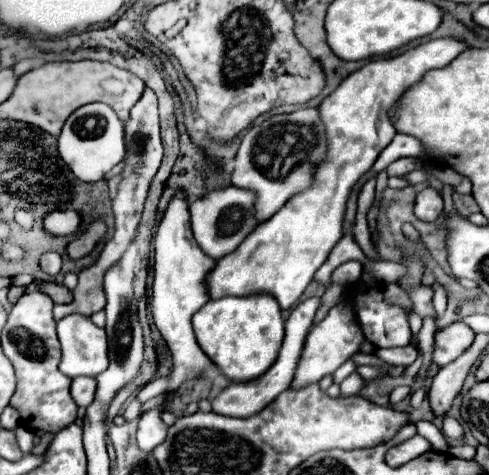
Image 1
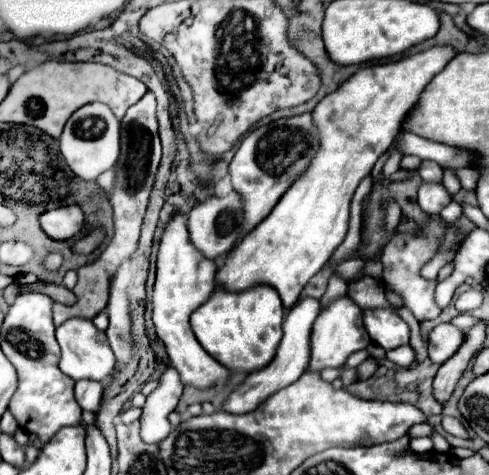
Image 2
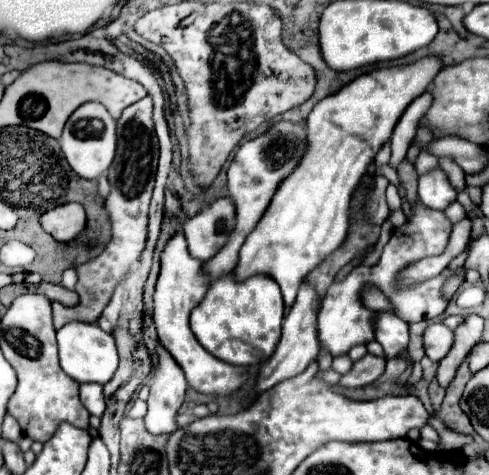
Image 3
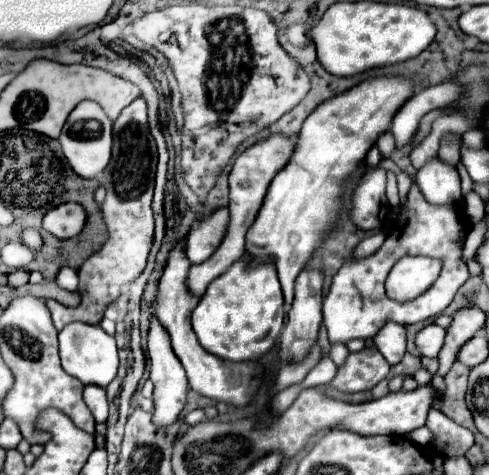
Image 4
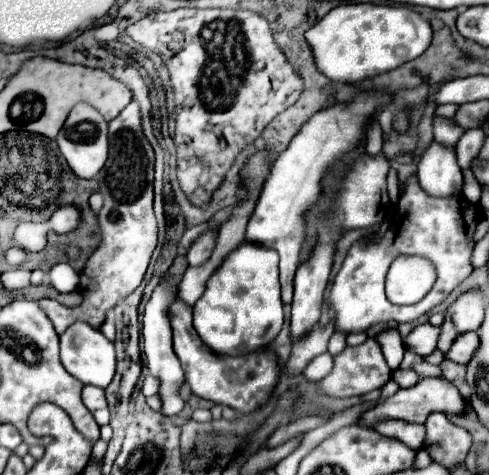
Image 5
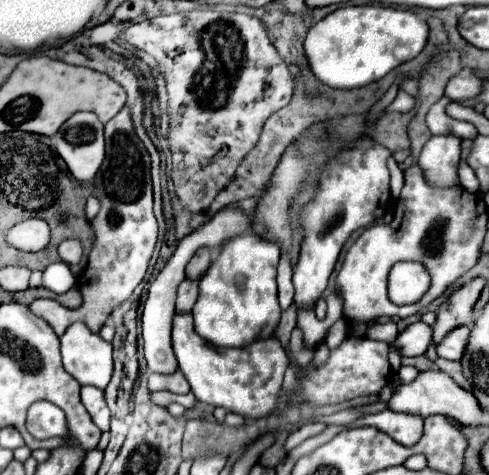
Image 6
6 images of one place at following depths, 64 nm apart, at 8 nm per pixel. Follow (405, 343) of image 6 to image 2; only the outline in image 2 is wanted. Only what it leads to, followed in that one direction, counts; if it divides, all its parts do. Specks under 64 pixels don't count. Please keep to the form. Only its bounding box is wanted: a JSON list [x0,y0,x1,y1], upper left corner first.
[428,324,466,364]

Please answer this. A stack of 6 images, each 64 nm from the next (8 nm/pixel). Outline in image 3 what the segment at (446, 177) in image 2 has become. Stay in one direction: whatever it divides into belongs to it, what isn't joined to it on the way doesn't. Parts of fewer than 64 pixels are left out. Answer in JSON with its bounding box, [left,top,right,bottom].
[439,157,466,191]

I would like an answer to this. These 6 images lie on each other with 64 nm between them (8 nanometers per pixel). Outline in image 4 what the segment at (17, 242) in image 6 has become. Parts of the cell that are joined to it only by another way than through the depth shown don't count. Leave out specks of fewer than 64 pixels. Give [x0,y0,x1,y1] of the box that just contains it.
[21,228,42,250]

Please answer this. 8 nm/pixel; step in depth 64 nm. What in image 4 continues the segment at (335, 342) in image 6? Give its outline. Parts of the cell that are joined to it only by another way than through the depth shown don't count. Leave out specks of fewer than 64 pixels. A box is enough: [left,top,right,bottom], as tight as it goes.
[330,344,349,367]

